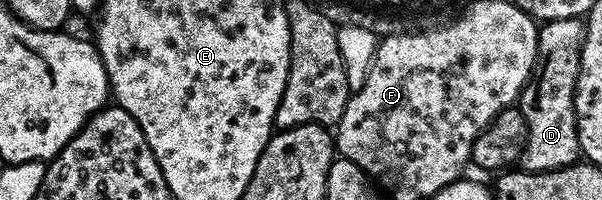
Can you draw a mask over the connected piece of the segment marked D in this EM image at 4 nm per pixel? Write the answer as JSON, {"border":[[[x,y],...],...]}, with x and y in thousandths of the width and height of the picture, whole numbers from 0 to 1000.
{"border":[[[917,95],[902,110],[894,140],[894,260],[880,400],[870,425],[867,480],[859,530],[870,565],[870,605],[877,625],[874,735],[867,755],[864,835],[869,855],[915,855],[942,835],[962,810],[963,740],[960,725],[960,610],[953,560],[953,470],[960,400],[960,330],[967,280],[967,185],[970,115],[958,95]]]}

